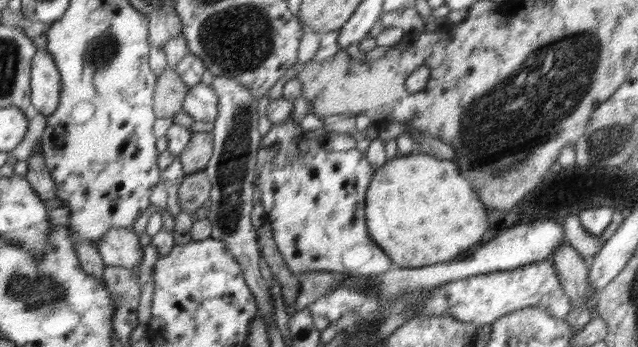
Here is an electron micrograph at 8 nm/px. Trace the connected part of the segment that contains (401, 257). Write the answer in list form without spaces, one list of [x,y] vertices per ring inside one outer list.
[[[415,152],[385,161],[366,190],[365,218],[370,237],[392,260],[390,269],[420,268],[460,258],[477,247],[487,232],[487,208],[453,160]]]

